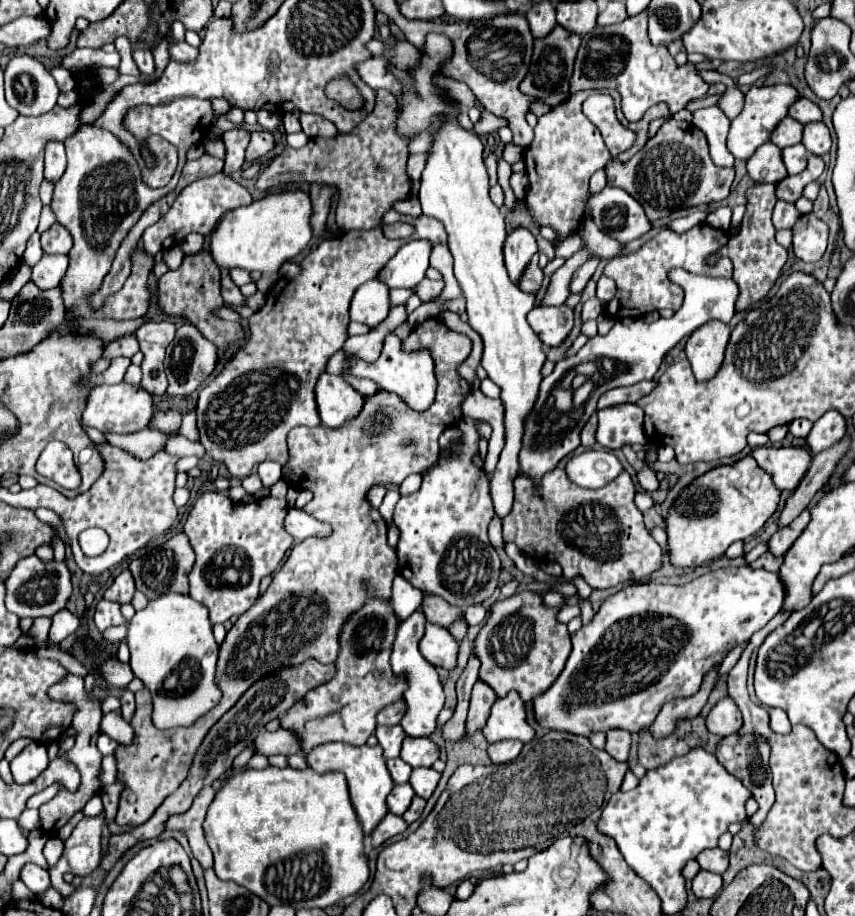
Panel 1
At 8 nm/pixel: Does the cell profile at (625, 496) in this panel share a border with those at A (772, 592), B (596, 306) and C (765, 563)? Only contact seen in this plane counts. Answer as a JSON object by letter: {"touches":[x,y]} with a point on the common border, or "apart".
{"A":{"touches":[635,581]},"B":"apart","C":"apart"}

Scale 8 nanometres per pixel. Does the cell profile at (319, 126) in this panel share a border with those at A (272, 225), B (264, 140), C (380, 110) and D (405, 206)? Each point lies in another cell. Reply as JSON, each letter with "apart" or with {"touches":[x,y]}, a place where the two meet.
{"A":"apart","B":"apart","C":{"touches":[323,136]},"D":"apart"}

